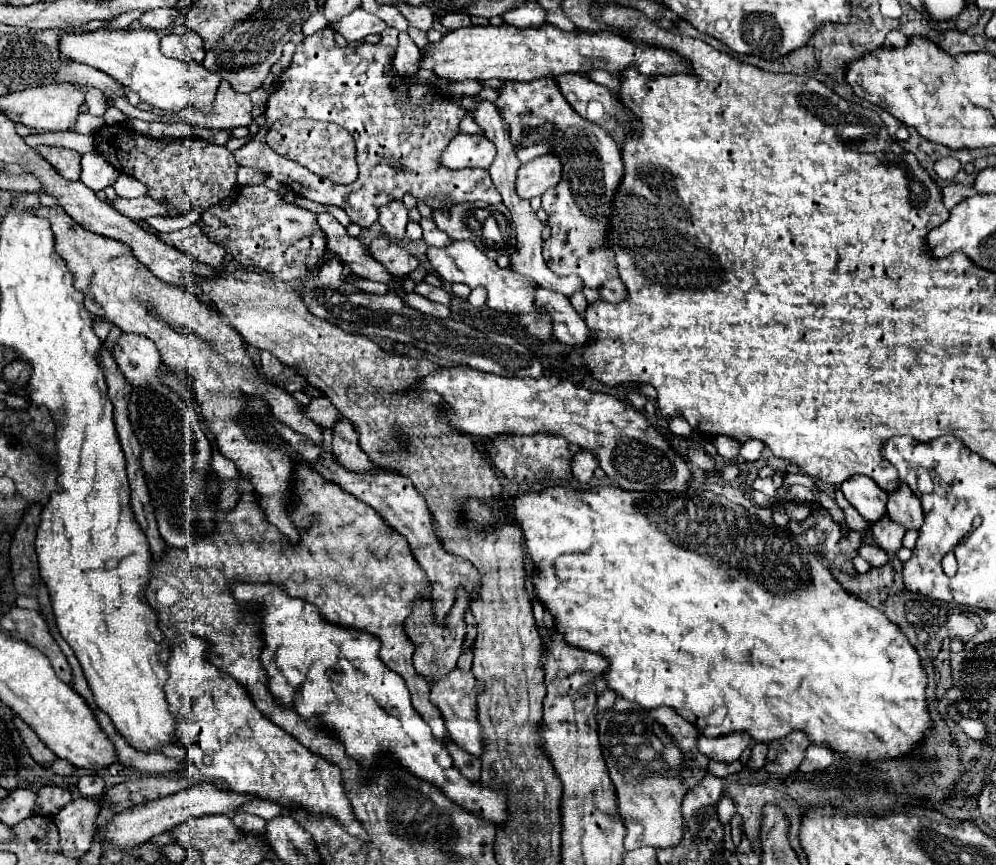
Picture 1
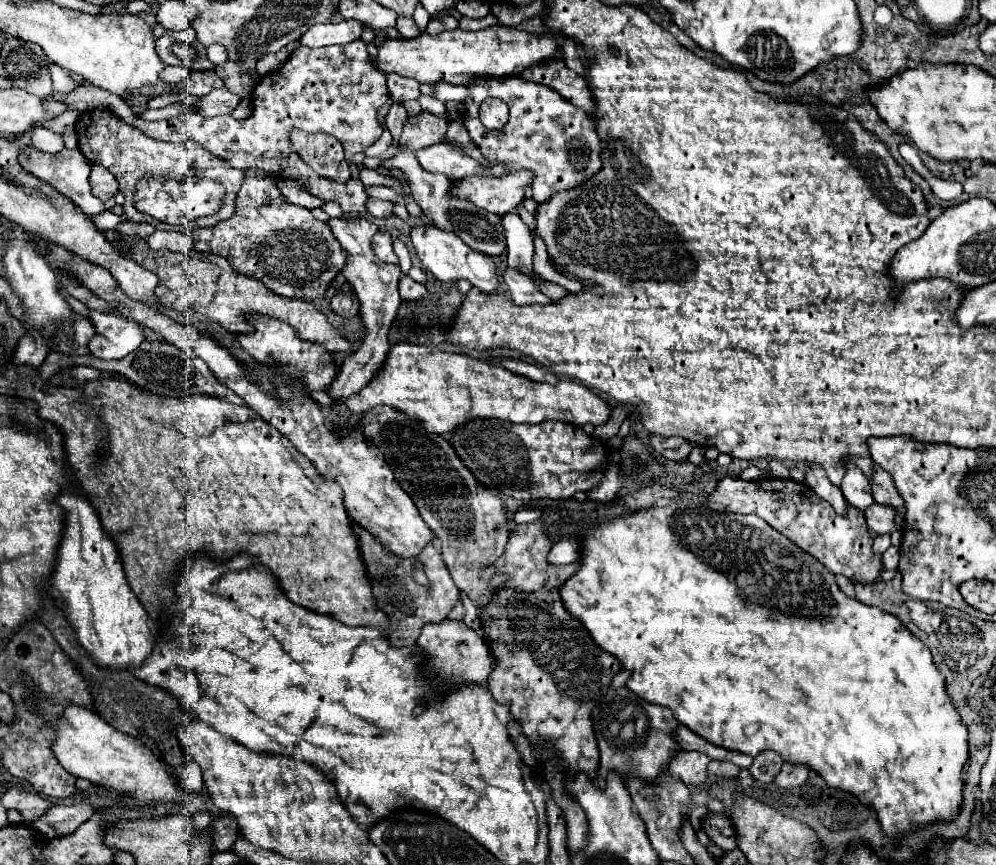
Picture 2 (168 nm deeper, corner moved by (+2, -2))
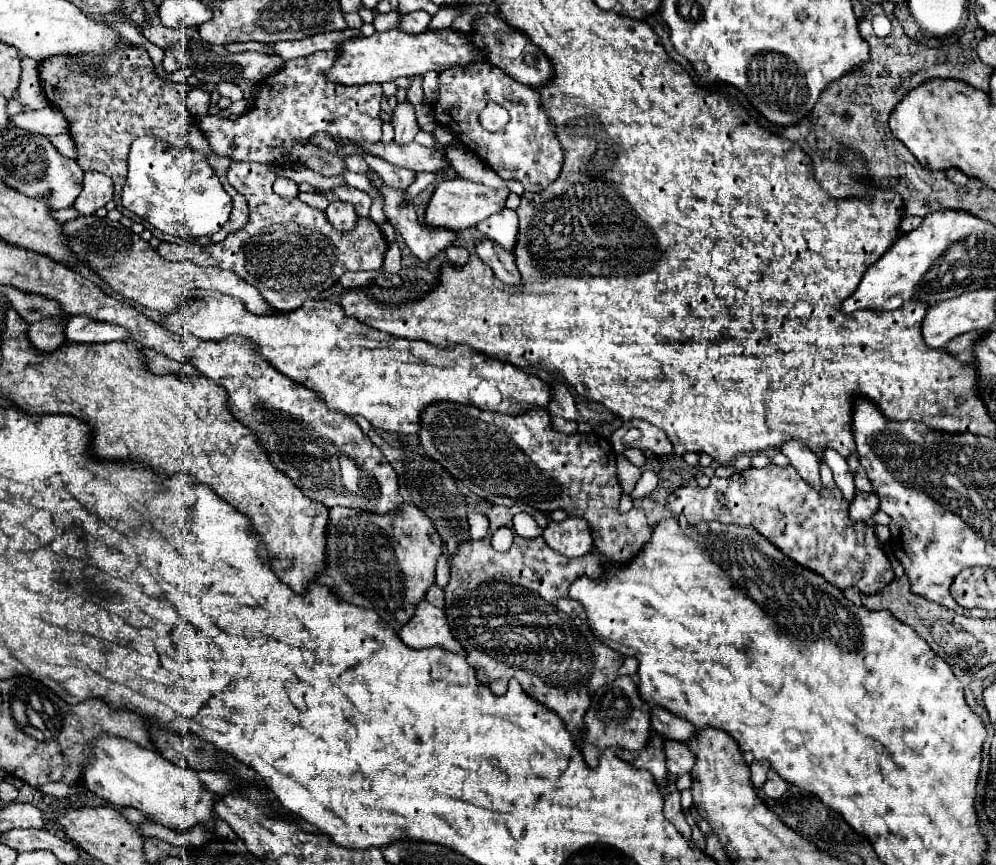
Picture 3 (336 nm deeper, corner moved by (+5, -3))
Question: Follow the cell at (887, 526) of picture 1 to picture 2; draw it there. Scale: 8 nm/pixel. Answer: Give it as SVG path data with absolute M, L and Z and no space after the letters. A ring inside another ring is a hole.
M872 504L864 510L864 518L868 528L874 534L892 534L894 532L894 508L888 508L886 504Z

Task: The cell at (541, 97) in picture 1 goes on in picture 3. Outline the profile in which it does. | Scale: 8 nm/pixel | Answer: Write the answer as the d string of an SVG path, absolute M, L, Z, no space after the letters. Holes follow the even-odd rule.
M489 63L485 65L467 65L467 67L453 67L439 75L441 93L433 107L435 119L447 125L461 143L481 157L499 177L503 179L517 179L523 183L525 191L543 191L551 185L563 167L565 151L555 133L555 125L549 121L547 111L539 105L539 91L527 85L513 81L505 75L499 67ZM493 101L505 107L511 115L509 123L497 131L489 133L483 131L479 125L479 111Z

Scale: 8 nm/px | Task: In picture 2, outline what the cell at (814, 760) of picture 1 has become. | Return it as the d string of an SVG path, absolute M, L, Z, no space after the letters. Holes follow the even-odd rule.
M784 764L780 774L774 778L774 784L778 784L780 788L794 788L794 786L800 786L808 780L808 774L810 770L806 766L794 766L794 764Z

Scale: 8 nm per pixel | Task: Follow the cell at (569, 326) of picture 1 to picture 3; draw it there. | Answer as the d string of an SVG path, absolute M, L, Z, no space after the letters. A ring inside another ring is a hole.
M479 241L477 243L477 255L479 259L493 269L499 281L507 285L521 285L521 275L515 265L515 257L511 253L505 253L505 249L499 243L493 241Z

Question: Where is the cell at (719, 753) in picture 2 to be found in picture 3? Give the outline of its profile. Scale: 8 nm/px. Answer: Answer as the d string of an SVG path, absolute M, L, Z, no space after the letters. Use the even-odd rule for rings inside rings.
M663 707L651 709L651 725L653 725L653 731L659 733L661 737L673 739L679 743L687 743L697 733L697 729L689 721L673 715L671 711L667 711Z

